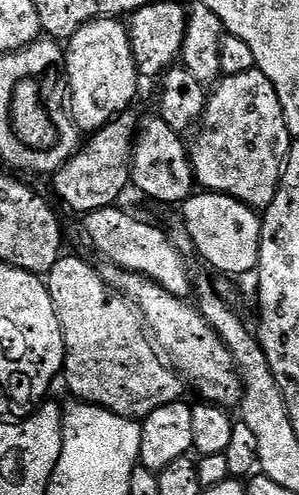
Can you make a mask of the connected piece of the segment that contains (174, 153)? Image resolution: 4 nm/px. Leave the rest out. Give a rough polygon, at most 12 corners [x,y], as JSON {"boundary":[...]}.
{"boundary":[[153,118],[133,145],[131,184],[161,204],[194,195],[182,133]]}

